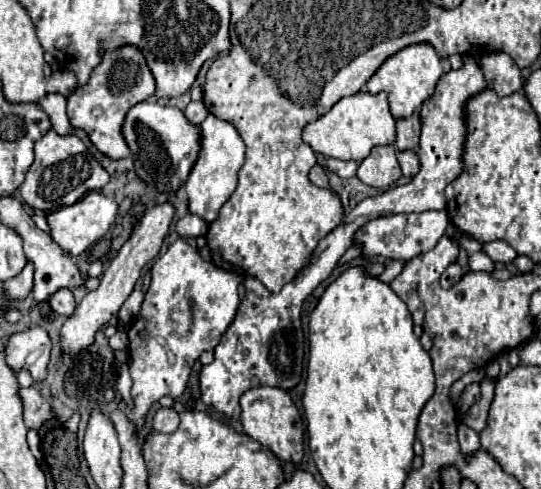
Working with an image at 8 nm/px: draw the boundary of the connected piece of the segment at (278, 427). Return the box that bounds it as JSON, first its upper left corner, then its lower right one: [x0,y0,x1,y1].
[241,386,303,464]

